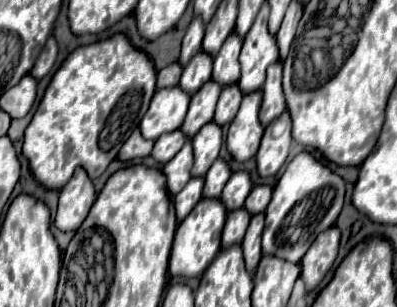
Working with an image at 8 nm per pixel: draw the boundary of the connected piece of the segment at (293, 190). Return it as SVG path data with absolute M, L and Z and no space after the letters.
M299 153L273 189L273 199L265 211L263 253L299 263L319 233L331 229L345 203L345 181L309 153Z

